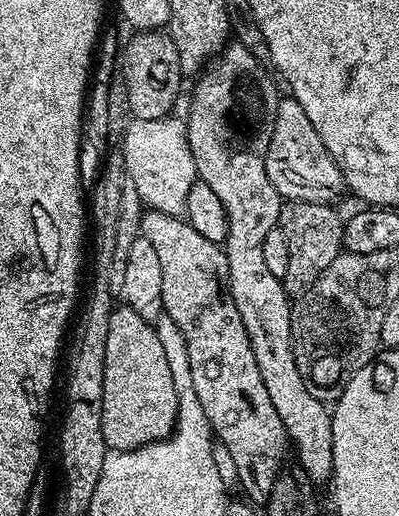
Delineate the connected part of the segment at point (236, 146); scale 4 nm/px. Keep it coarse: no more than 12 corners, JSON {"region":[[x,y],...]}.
{"region":[[226,44],[184,118],[263,387],[302,471],[333,476],[333,415],[303,387],[291,298],[263,243],[278,82]]}

